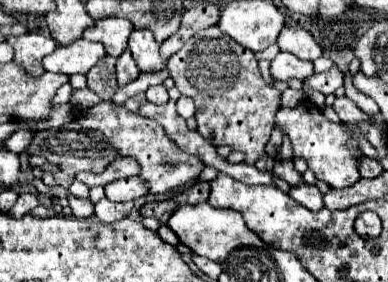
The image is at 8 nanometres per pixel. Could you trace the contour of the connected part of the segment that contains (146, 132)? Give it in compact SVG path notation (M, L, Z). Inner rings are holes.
M102 101L100 105L90 107L88 111L80 113L76 117L76 121L86 129L96 129L96 131L104 133L106 139L112 143L112 147L116 147L120 151L122 157L136 157L136 161L142 167L138 177L142 177L150 185L152 193L168 193L176 187L182 187L188 181L198 179L198 175L204 169L204 163L200 157L188 155L188 153L176 149L176 145L168 143L168 139L164 139L164 131L160 131L160 127L156 127L156 123L152 123L148 119L140 119L132 111L128 111L122 105L116 105L112 101Z

